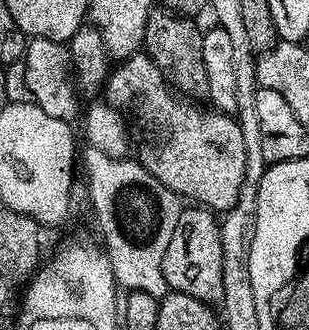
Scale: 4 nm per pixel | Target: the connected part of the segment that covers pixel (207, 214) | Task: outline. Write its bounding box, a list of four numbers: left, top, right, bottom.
[162,209,224,304]

